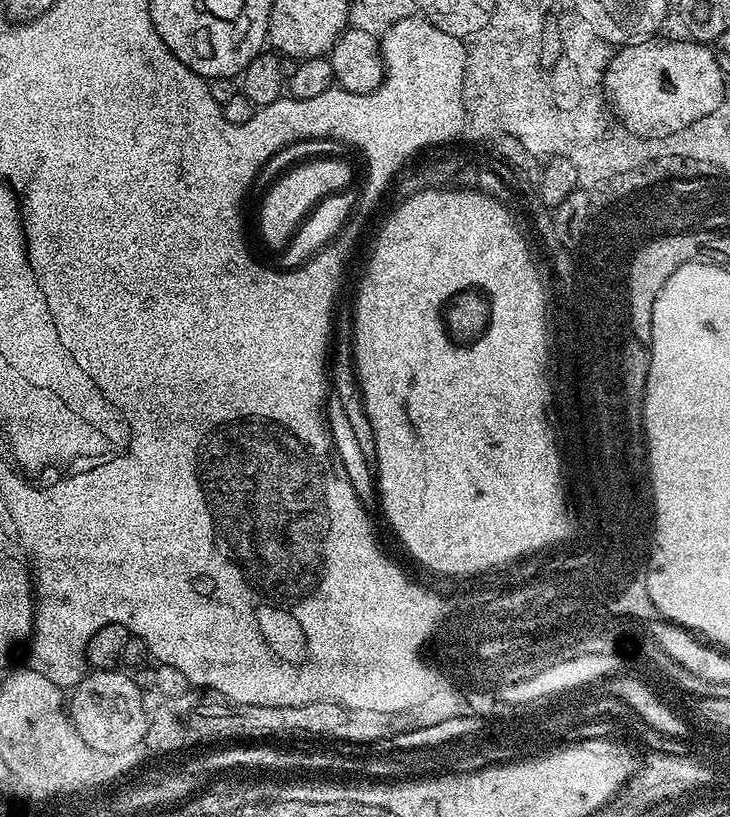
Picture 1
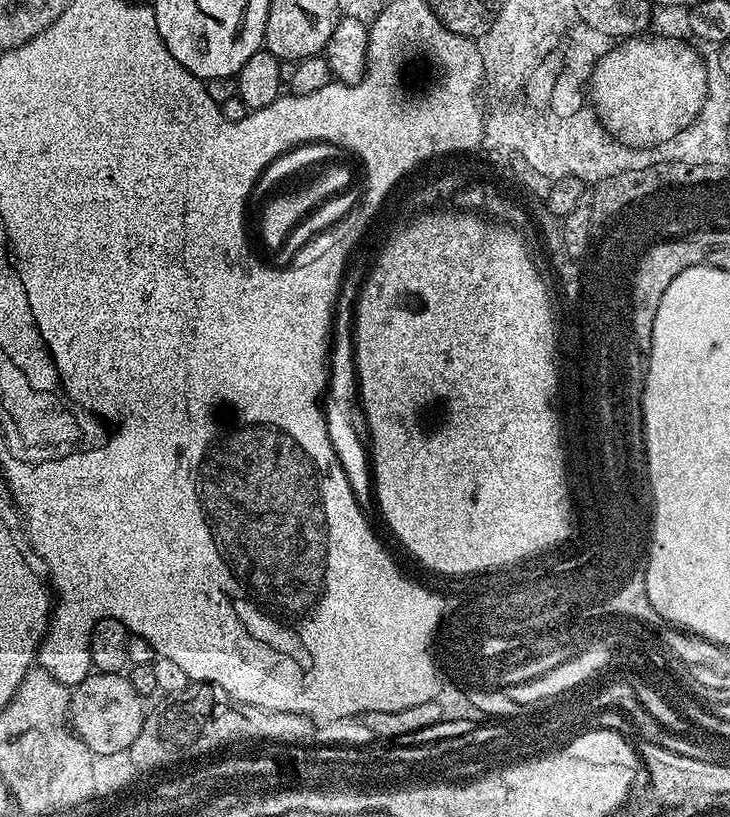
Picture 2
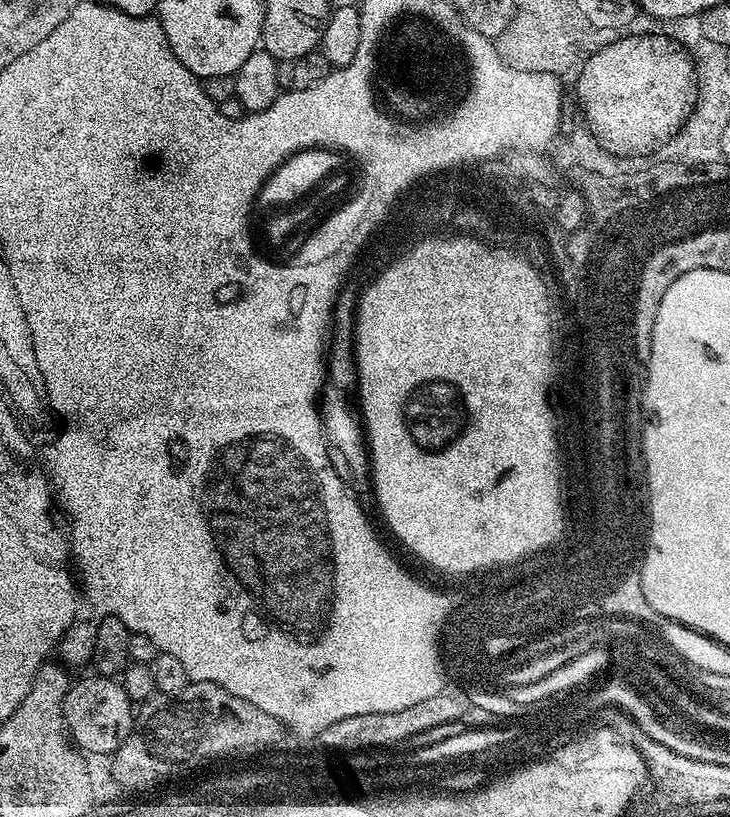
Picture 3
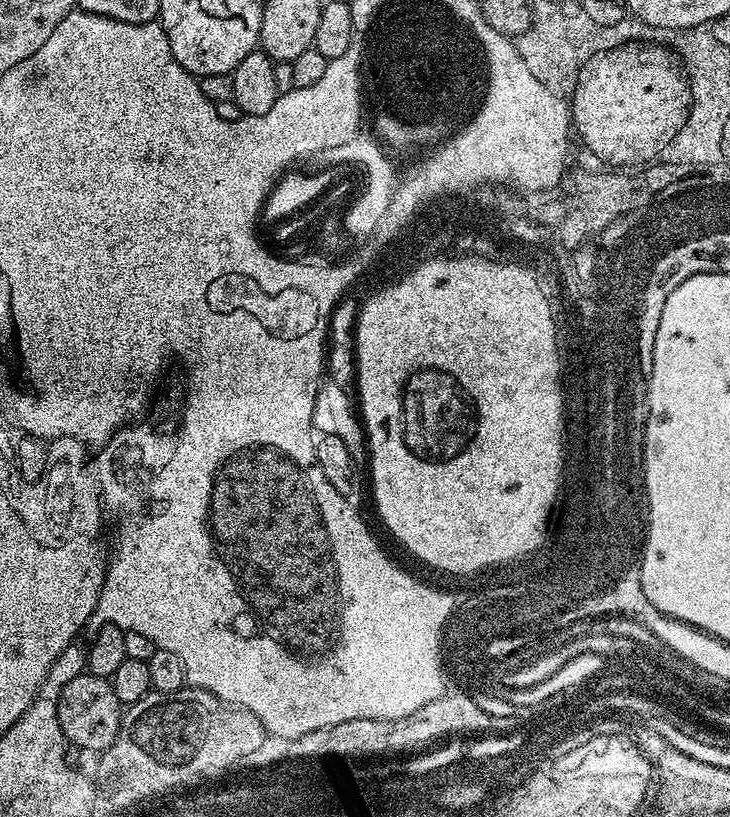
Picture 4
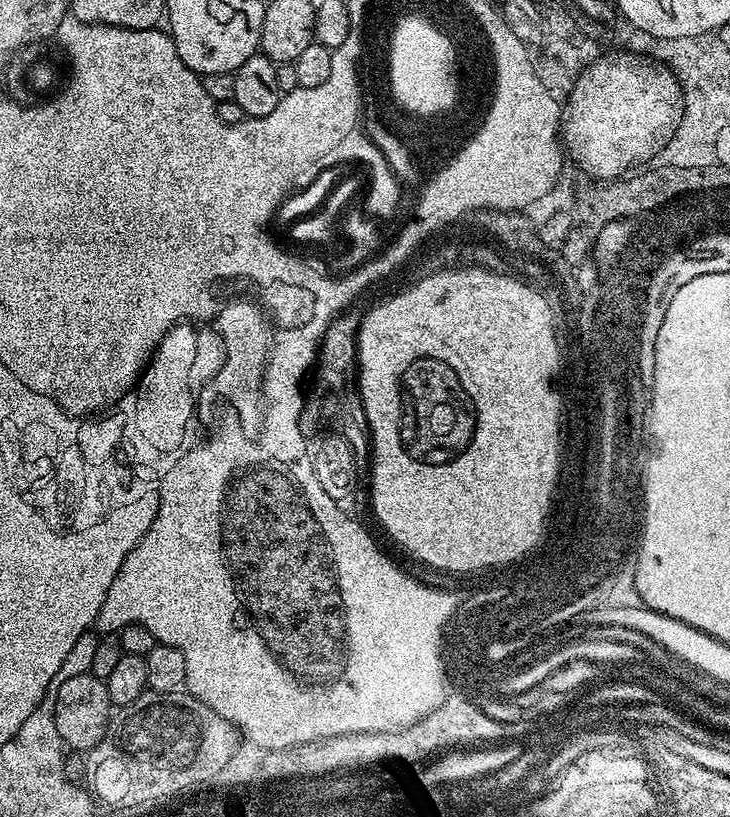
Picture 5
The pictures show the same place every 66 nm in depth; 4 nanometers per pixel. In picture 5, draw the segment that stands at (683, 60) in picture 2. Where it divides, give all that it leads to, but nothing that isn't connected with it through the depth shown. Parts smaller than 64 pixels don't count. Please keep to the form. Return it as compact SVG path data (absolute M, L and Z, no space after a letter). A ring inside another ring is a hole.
M621 50L597 55L572 93L565 117L568 144L600 176L616 175L627 164L650 158L671 135L684 105L679 80L667 64Z

